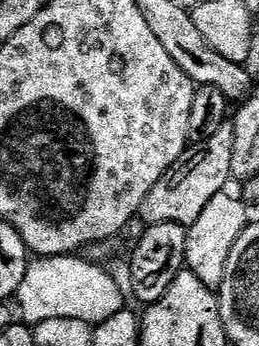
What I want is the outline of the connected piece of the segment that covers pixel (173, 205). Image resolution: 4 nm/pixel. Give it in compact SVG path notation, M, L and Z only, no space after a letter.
M228 121L213 133L203 143L188 146L182 157L168 169L149 189L149 197L141 205L138 213L140 220L144 224L152 223L176 223L182 227L190 227L197 217L201 217L201 212L205 210L205 205L217 197L232 182L231 166L233 165L233 137L235 136L235 124Z

